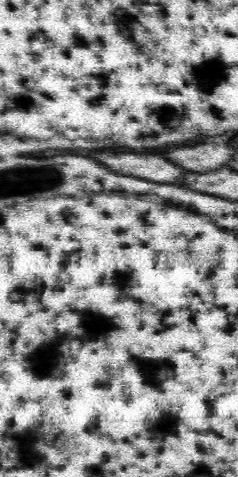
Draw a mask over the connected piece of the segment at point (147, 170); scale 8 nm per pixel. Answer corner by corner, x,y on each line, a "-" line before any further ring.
92,152
90,156
98,158
102,164
112,168
114,172
126,174
126,176
140,176
146,180
154,182
168,182
174,184
176,180
186,176
186,170
176,166
174,162
166,160
162,152
136,154
136,152
126,152
126,154
114,154
114,152

